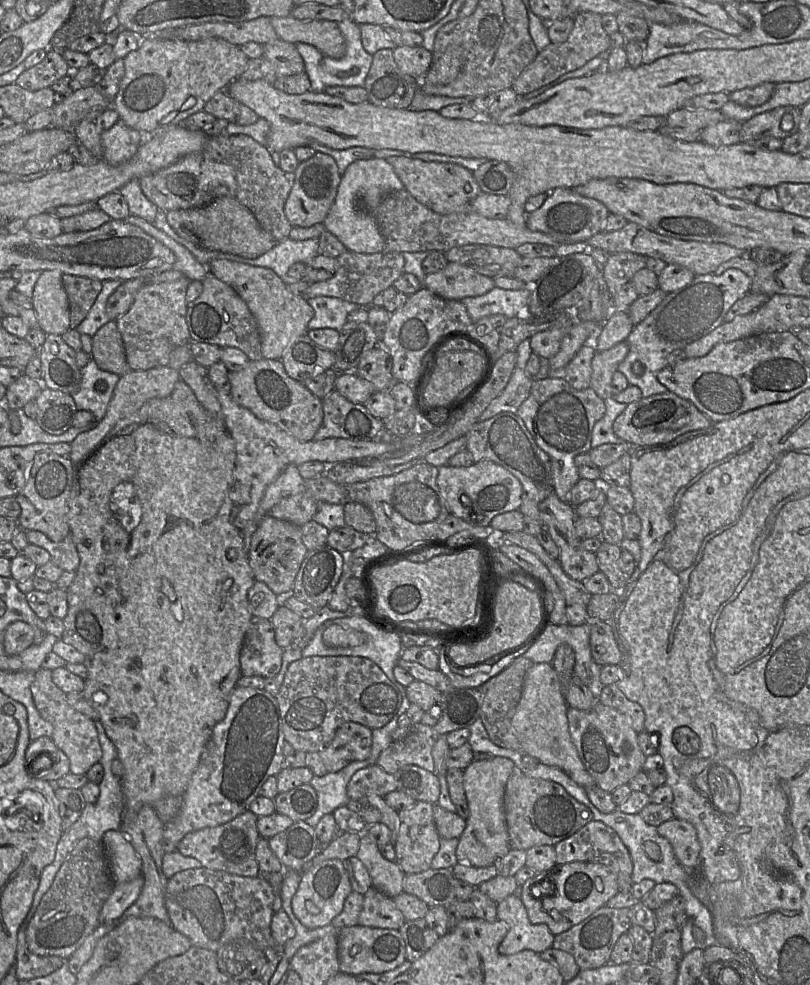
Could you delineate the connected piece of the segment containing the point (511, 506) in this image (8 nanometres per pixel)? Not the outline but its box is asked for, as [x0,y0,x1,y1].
[437,460,522,527]

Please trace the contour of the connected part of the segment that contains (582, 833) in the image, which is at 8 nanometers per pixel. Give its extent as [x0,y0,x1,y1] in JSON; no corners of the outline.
[555,821,633,892]

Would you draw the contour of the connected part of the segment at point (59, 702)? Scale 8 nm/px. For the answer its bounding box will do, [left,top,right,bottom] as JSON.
[30,667,102,774]

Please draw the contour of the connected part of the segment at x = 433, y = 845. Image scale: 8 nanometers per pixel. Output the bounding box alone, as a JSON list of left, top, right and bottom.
[393,801,440,875]

